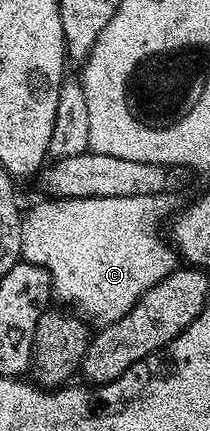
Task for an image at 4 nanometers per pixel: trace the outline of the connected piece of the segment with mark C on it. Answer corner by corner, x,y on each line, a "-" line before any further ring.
147,195
146,197
94,197
93,199
58,199
55,201
44,201
40,203
32,212
23,216
24,224
22,225
22,249
20,250
23,262
33,263
39,267
45,267
48,275
52,278
52,294
58,300
61,299
65,308
71,309
85,321
91,321
97,328
105,327
108,323
118,321
134,309
134,305
145,295
146,292
158,281
162,281
170,272
177,270
178,255
167,242
156,236
155,227
164,219
164,214
168,211
168,195

